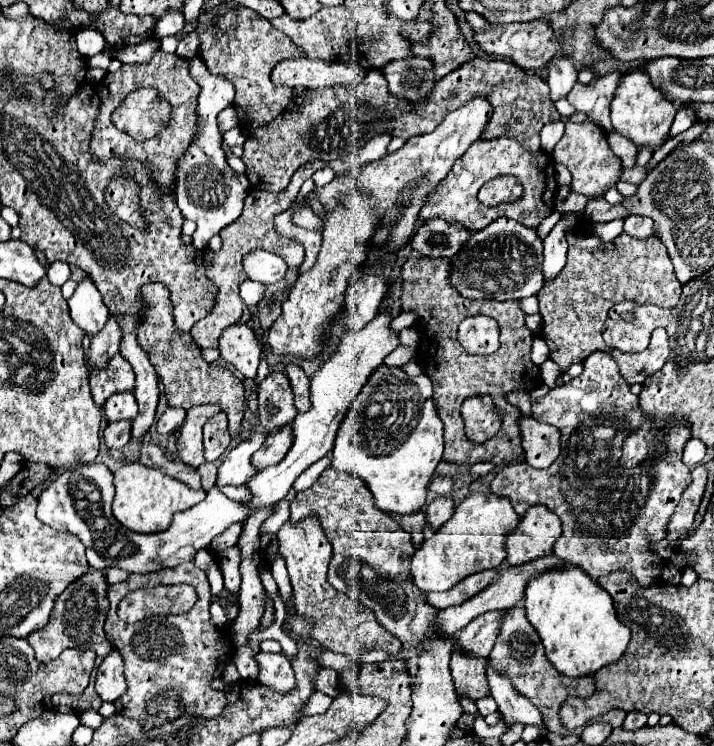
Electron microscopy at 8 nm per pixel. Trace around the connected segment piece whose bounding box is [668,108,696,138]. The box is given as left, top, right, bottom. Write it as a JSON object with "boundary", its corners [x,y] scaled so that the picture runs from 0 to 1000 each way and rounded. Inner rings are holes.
{"boundary":[[[952,145],[947,158],[944,158],[944,166],[936,177],[936,185],[944,185],[950,180],[955,180],[958,174],[964,174],[969,166],[975,164],[975,155],[972,155],[972,147],[969,145]]]}

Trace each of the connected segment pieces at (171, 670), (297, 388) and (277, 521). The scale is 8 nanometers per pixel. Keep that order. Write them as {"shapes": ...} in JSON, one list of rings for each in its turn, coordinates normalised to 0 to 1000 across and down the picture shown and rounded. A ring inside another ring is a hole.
{"shapes":[[[[258,753],[246,761],[224,764],[216,769],[196,769],[196,772],[182,769],[174,780],[151,786],[151,804],[154,804],[154,820],[146,836],[146,847],[148,855],[157,861],[157,866],[171,877],[176,914],[179,914],[176,930],[171,930],[160,944],[162,954],[185,965],[193,965],[202,979],[218,976],[232,965],[246,965],[255,957],[286,965],[294,965],[297,960],[308,960],[319,938],[311,928],[303,928],[294,920],[294,914],[314,903],[317,890],[328,879],[328,863],[322,858],[319,845],[297,836],[294,783],[289,769],[277,764],[269,753]],[[235,780],[261,780],[275,786],[277,807],[266,820],[227,828],[227,834],[193,834],[193,836],[168,834],[162,815],[165,807],[179,794],[190,788],[213,788]],[[221,933],[230,933],[232,944],[221,946],[218,952],[210,952],[210,941],[216,941],[216,936]]],[[[406,485],[401,491],[401,504],[406,509],[406,517],[412,523],[412,544],[417,547],[417,552],[429,552],[434,544],[434,509],[426,501],[426,496],[415,488]]],[[[410,654],[399,668],[391,673],[391,680],[387,686],[374,694],[364,705],[364,717],[370,713],[388,716],[395,704],[403,698],[406,692],[406,673],[413,668],[415,660]]]]}

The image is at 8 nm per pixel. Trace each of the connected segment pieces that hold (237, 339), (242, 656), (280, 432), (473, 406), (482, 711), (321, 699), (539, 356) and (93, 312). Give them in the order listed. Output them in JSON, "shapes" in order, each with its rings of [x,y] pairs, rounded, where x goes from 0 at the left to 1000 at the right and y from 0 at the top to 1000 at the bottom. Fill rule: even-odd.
{"shapes":[[[[328,434],[308,450],[308,475],[342,507],[356,509],[364,485],[364,461],[345,434]]],[[[345,863],[328,879],[328,890],[333,893],[333,901],[336,901],[336,906],[342,912],[359,912],[361,906],[361,890],[356,885],[359,874],[361,871],[356,871],[350,863]]],[[[403,568],[401,574],[389,574],[387,579],[373,584],[367,601],[353,609],[353,622],[361,630],[389,622],[401,611],[406,598],[409,598],[409,571]]],[[[662,531],[653,535],[646,546],[653,587],[675,595],[700,576],[700,563],[686,531]]],[[[682,933],[672,938],[668,938],[667,946],[668,946],[671,957],[675,958],[676,961],[696,952],[695,941],[689,936],[689,933]]],[[[440,928],[440,930],[431,936],[431,941],[426,944],[426,949],[423,949],[423,954],[420,954],[420,962],[437,960],[437,957],[451,957],[454,952],[462,949],[462,941],[465,941],[462,933],[448,930],[448,928]]],[[[751,450],[748,453],[748,466],[745,466],[745,477],[742,477],[742,483],[751,488],[751,491],[756,491],[765,480],[768,480],[768,464],[765,464],[765,458],[756,453],[756,450]]],[[[126,373],[109,381],[104,397],[95,402],[95,410],[101,429],[109,434],[112,442],[118,442],[120,450],[134,450],[154,424],[137,386],[129,381]]]]}

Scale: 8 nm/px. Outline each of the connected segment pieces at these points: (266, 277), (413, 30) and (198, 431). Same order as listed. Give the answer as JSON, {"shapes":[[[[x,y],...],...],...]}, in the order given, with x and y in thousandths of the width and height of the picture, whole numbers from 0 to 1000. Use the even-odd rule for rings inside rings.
{"shapes":[[[[359,335],[342,346],[342,362],[350,375],[367,378],[367,381],[384,381],[401,370],[403,354],[389,340]]],[[[583,27],[583,29],[566,29],[566,38],[560,38],[560,46],[574,56],[594,56],[605,46],[608,32],[599,27]]],[[[283,542],[283,544],[269,544],[261,555],[261,563],[255,568],[255,576],[249,582],[249,609],[258,622],[277,627],[286,622],[286,609],[283,609],[283,571],[291,560],[305,555],[311,547],[305,542]]]]}

